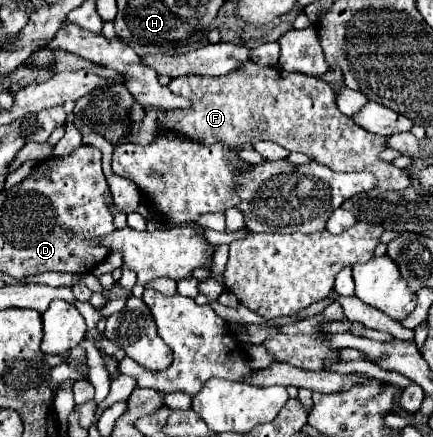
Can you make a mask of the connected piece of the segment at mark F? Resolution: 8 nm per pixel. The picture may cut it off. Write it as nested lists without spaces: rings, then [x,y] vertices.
[[[250,63],[250,67],[244,67],[242,71],[230,71],[226,75],[220,77],[200,77],[200,75],[186,75],[186,77],[176,77],[172,79],[172,91],[192,99],[192,107],[186,111],[146,111],[146,117],[142,121],[142,129],[140,133],[128,135],[126,141],[136,141],[136,143],[150,143],[156,135],[158,129],[168,127],[168,129],[176,129],[182,135],[186,135],[188,139],[200,141],[200,143],[226,143],[228,147],[244,147],[246,143],[256,143],[256,141],[272,141],[282,145],[288,151],[298,151],[298,153],[306,153],[310,157],[314,157],[314,161],[328,165],[334,171],[370,171],[376,175],[378,179],[378,187],[386,189],[386,191],[402,191],[406,189],[412,179],[408,175],[404,175],[400,169],[396,169],[392,163],[380,161],[379,154],[387,148],[387,137],[378,137],[362,127],[358,127],[354,123],[354,119],[342,115],[336,107],[336,99],[334,93],[330,91],[330,87],[326,87],[326,83],[322,83],[322,79],[314,79],[310,75],[302,75],[302,73],[290,73],[284,71],[282,67],[264,67],[258,63]]]

